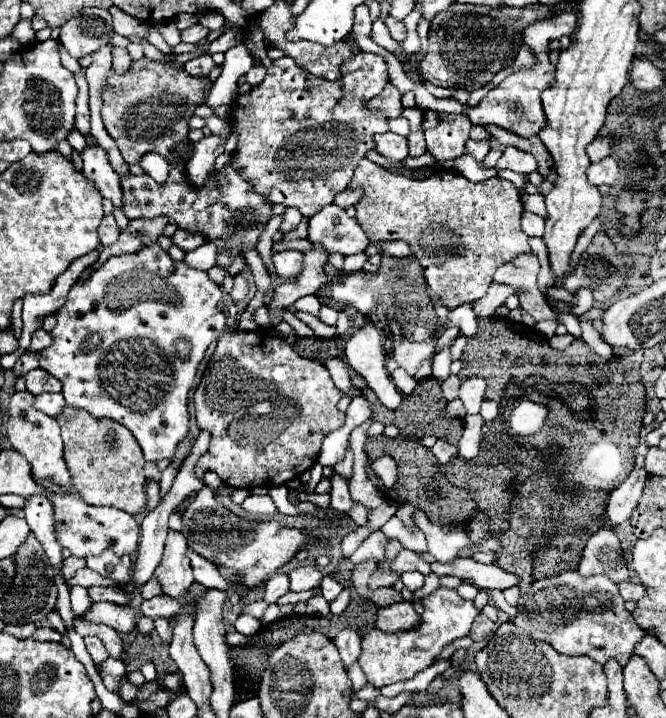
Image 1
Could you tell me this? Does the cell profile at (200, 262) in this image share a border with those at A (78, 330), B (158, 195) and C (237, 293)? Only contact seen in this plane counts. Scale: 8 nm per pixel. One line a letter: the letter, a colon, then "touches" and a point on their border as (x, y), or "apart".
A: touches (192, 266)
B: touches (216, 250)
C: apart

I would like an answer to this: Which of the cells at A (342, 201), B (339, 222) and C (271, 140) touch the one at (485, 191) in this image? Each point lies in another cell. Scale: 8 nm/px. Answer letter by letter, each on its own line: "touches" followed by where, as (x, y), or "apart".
A: touches (361, 195)
B: touches (362, 228)
C: touches (355, 169)

